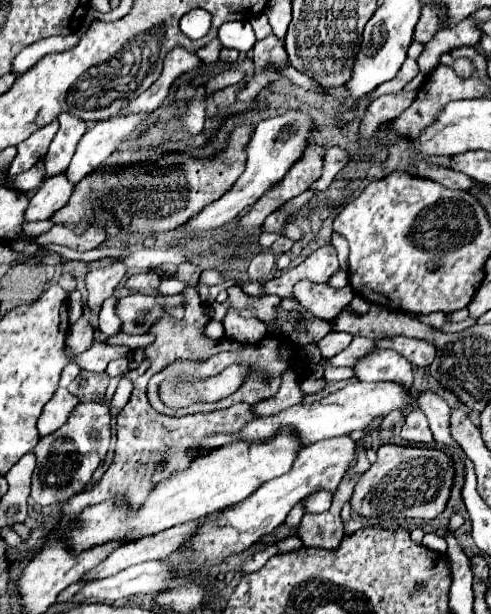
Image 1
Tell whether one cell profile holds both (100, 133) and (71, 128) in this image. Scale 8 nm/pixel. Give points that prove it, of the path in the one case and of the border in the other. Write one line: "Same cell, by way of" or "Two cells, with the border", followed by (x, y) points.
Two cells, with the border (64, 173), (71, 163), (79, 140), (85, 135), (90, 125)

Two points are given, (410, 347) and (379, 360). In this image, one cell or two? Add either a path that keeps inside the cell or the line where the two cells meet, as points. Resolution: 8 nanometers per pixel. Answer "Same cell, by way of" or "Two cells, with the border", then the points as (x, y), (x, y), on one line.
Two cells, with the border (378, 347), (396, 350), (401, 356), (410, 360), (413, 365)

